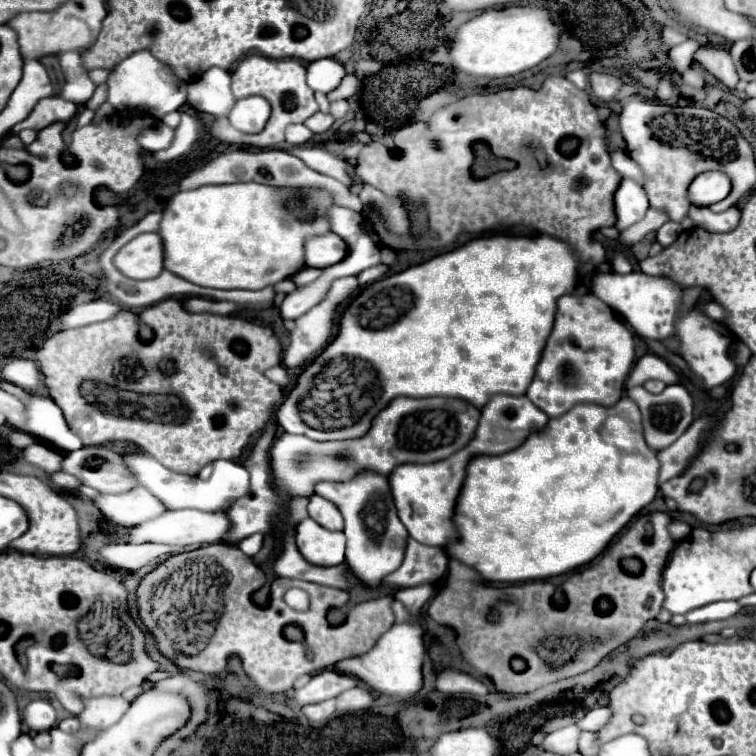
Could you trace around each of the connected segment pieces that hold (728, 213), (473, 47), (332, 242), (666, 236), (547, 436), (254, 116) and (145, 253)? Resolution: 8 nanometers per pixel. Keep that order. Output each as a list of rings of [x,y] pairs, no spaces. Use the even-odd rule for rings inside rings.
[[[690,207],[690,219],[696,227],[702,227],[706,231],[714,233],[726,233],[738,227],[740,211],[738,207],[730,207],[722,213],[712,213],[708,207]]]
[[[508,5],[504,9],[488,9],[460,25],[450,43],[452,65],[472,77],[500,79],[518,75],[556,51],[562,29],[550,19],[546,9],[534,5]]]
[[[322,233],[306,237],[304,259],[306,267],[328,267],[342,261],[346,255],[346,243],[336,233]]]
[[[668,221],[658,229],[658,241],[660,241],[662,247],[668,247],[678,239],[680,233],[682,233],[682,225],[674,223],[674,221]]]
[[[624,395],[616,405],[610,409],[602,409],[598,405],[576,405],[570,409],[570,413],[550,419],[550,427],[532,433],[518,449],[502,453],[502,455],[474,455],[466,465],[466,477],[454,507],[452,523],[458,531],[458,541],[448,541],[444,551],[450,559],[456,559],[474,571],[478,571],[486,581],[494,583],[522,583],[522,581],[534,581],[534,579],[548,579],[554,575],[562,575],[568,571],[574,571],[582,565],[588,565],[594,557],[598,557],[610,539],[640,511],[644,509],[658,491],[658,459],[656,453],[650,451],[642,437],[642,423],[640,423],[640,411],[636,401],[632,401],[628,395]]]
[[[246,97],[236,101],[232,107],[228,121],[234,129],[242,133],[260,133],[270,117],[270,105],[262,97]]]
[[[142,233],[114,257],[116,269],[130,279],[150,279],[162,273],[162,243],[156,233]]]

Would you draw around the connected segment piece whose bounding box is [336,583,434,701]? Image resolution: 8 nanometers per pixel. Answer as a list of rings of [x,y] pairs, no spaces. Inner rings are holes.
[[[432,583],[410,587],[410,589],[400,589],[396,593],[396,599],[402,601],[406,611],[410,613],[410,619],[406,623],[394,623],[368,653],[360,657],[342,659],[340,663],[336,663],[336,669],[340,673],[358,677],[378,695],[386,695],[396,701],[408,701],[414,695],[418,695],[418,691],[422,689],[422,665],[424,665],[424,653],[426,653],[426,643],[424,643],[426,633],[420,625],[420,609],[432,595],[434,595]]]

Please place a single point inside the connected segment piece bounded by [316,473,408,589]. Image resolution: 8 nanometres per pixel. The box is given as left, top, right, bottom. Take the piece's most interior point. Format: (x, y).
(375, 539)

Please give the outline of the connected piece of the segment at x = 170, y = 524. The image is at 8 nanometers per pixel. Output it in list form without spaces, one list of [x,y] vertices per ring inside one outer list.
[[[180,509],[168,511],[150,521],[138,523],[128,529],[128,543],[162,543],[162,545],[202,545],[202,543],[218,543],[222,533],[228,529],[226,513],[204,513],[198,509]]]

